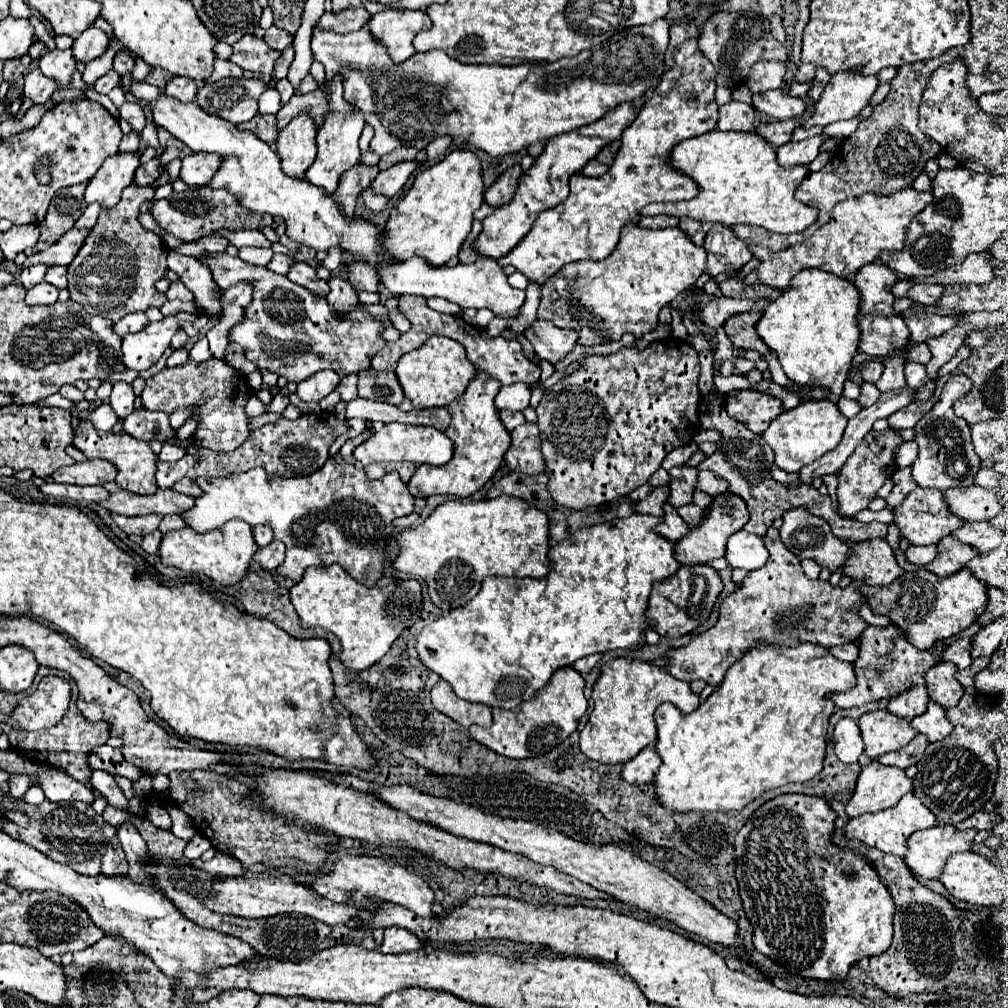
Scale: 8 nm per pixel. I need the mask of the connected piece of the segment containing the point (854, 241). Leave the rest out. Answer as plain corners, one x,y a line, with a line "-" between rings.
906,188
886,196
862,194
858,198
848,198
834,208
832,220
822,228
818,228
816,234
812,234
800,244
770,254
770,260
762,262
756,268
756,278
760,284
778,290
786,290
790,286
790,280
804,268
822,268
824,272
852,280
854,274
864,264
876,260
882,250
904,248
906,224
910,224
912,216
916,216
930,200
932,200
932,192
918,192
914,188

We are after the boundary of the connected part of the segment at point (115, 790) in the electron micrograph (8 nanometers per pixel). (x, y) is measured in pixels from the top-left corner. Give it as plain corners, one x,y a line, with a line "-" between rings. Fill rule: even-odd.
94,769
92,771
91,784
102,797
107,799
110,806
132,814
132,812
128,810
128,799
122,794
122,790
111,774
104,774
103,770

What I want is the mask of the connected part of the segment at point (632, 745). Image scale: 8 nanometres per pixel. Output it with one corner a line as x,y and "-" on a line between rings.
616,658
600,668
600,678
594,684
594,710
586,728
580,732
580,750
586,758
600,764
624,764
642,748
656,744
654,710
662,702
676,702
680,712
688,714
698,708
700,698
690,690
688,682
674,680
662,666
650,662

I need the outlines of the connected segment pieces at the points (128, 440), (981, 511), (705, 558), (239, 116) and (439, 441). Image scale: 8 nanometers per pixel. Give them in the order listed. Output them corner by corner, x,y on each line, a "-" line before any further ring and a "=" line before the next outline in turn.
80,420
78,428
74,430
72,446
78,448
86,458
102,458
108,460
116,466
118,476
116,484
120,488
126,488
134,494
154,494
158,486
154,484
154,464
156,464
156,454
150,450
150,446
144,440
136,440
134,436
126,432
100,432
92,426
90,420
=
948,488
942,492
944,502
948,504
948,510
954,512
954,516
962,518
964,522
980,522
990,520
998,516
1002,510
998,502
998,490
996,488
=
720,494
714,496
712,504
706,510
706,516
704,516
702,524
698,524
696,528
690,528
690,532
676,542
676,546
674,546
674,558
680,564
706,564
710,560
722,558
724,552
726,552
728,538
734,532
742,530
742,526
748,522
748,516
750,514
748,514
746,502
740,496
730,496
730,498
724,498
=
222,78
216,86
202,86
196,104
218,118
240,124
258,114
258,96
268,88
270,84
262,78
=
388,424
382,426
378,432
374,432
366,442
362,442
354,450
354,458
362,462
364,466
372,462
412,462
416,466
420,464
432,464
432,466
442,466
450,462
452,458
452,440
436,430
436,428
426,428
426,426
406,426
406,424

